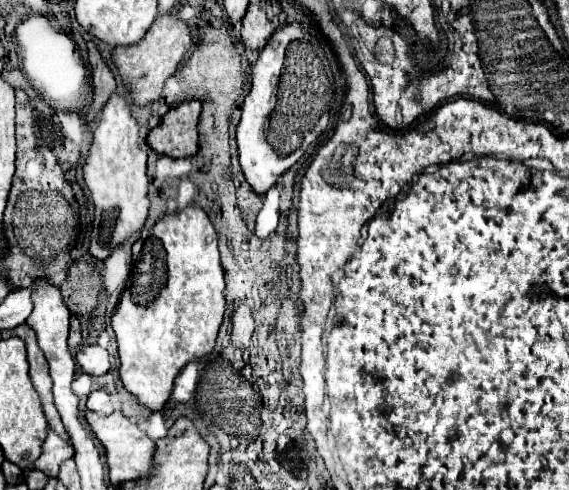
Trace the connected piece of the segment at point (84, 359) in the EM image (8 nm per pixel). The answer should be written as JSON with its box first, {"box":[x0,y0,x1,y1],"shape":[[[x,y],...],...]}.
{"box":[76,345,110,375],"shape":[[[86,345],[76,355],[80,367],[88,375],[106,375],[110,371],[110,355],[100,345]]]}

